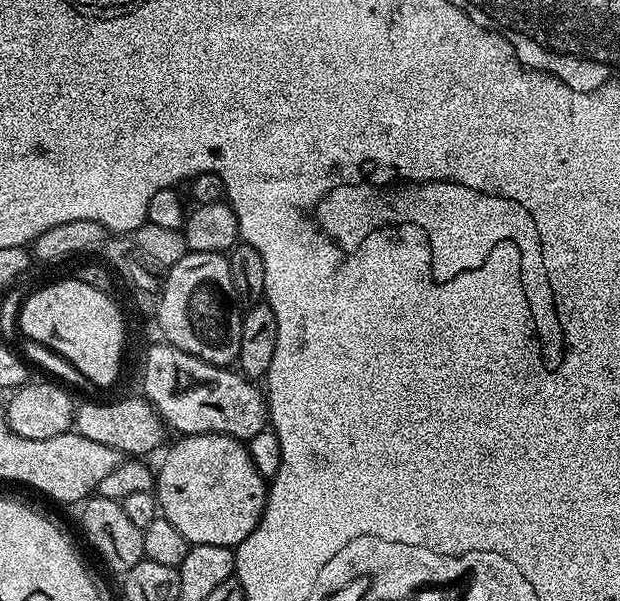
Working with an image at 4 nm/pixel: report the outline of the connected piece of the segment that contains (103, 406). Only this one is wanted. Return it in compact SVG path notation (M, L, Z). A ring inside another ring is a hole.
M142 395L123 397L120 401L87 401L84 405L82 402L75 410L73 429L74 432L80 433L83 439L93 439L93 443L105 443L105 447L113 447L120 455L126 455L131 459L146 458L146 453L153 452L166 437L169 437L169 430L163 418Z

